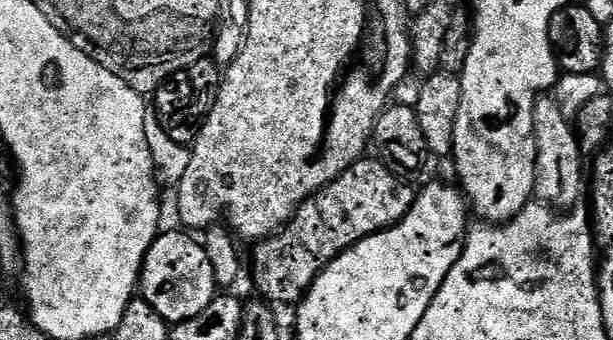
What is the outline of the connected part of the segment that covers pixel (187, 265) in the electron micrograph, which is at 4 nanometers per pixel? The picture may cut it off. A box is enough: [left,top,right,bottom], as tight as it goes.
[138,230,219,324]

